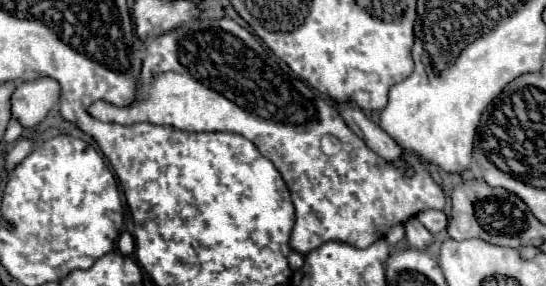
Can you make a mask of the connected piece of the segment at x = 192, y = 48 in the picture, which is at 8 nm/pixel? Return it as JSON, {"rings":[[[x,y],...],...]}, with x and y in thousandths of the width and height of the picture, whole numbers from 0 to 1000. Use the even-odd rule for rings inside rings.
{"rings":[[[357,70],[273,140],[266,175],[269,196],[262,210],[247,364],[236,378],[214,378],[196,357],[174,357],[163,378],[163,399],[189,427],[244,434],[269,420],[277,434],[310,434],[346,462],[430,462],[460,490],[471,524],[500,566],[500,580],[511,594],[515,622],[533,664],[533,699],[544,734],[544,776],[533,811],[533,867],[544,888],[562,895],[570,874],[584,867],[595,846],[636,846],[650,867],[672,867],[687,839],[701,832],[716,790],[745,776],[771,734],[811,734],[815,678],[808,650],[793,636],[771,552],[753,531],[738,531],[738,580],[727,587],[690,545],[683,524],[676,524],[658,476],[650,476],[647,538],[647,462],[628,427],[621,392],[592,343],[592,329],[566,308],[555,280],[518,252],[518,238],[493,189],[493,175],[485,168],[482,182],[474,140],[430,70]],[[599,469],[625,490],[621,545],[599,545],[588,531],[588,483]],[[745,587],[756,587],[756,615],[745,615]]]}

